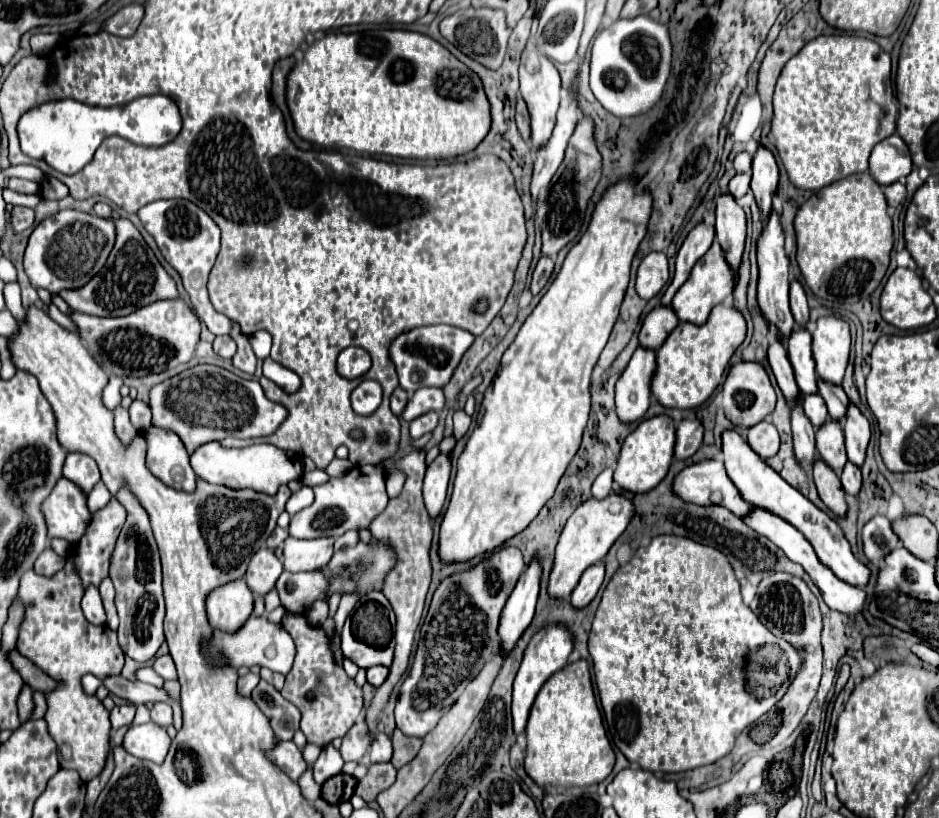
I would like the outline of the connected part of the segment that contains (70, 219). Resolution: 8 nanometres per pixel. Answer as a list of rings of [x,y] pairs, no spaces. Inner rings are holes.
[[[60,210],[58,214],[44,218],[30,234],[24,254],[26,274],[34,288],[46,288],[48,292],[80,288],[104,266],[114,240],[116,228],[112,220],[80,210]]]

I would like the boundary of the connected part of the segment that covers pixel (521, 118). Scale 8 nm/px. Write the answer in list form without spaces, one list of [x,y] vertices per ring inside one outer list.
[[[518,96],[518,102],[516,102],[516,124],[518,124],[518,130],[522,134],[522,138],[528,142],[530,138],[530,122],[528,122],[528,110],[526,110],[526,102]]]

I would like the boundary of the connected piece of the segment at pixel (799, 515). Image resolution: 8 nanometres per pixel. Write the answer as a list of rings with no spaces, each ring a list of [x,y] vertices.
[[[726,430],[722,434],[722,452],[724,452],[726,472],[746,502],[750,502],[752,506],[760,506],[760,508],[784,518],[796,530],[800,530],[804,534],[804,538],[812,544],[818,560],[826,568],[830,568],[840,580],[848,582],[852,586],[858,586],[858,588],[864,588],[868,584],[870,570],[854,558],[850,544],[844,538],[842,528],[838,526],[836,520],[832,520],[826,512],[816,508],[796,488],[792,488],[786,480],[782,480],[782,476],[776,470],[772,470],[764,460],[760,460],[758,454],[748,446],[748,442],[742,436],[738,436],[734,430]]]

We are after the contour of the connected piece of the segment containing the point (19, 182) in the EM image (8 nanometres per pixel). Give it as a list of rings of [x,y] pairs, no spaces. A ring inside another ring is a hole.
[[[10,178],[8,180],[8,188],[14,190],[14,192],[20,192],[20,194],[36,194],[40,184],[38,182],[32,182],[32,180],[22,180],[22,178]]]

